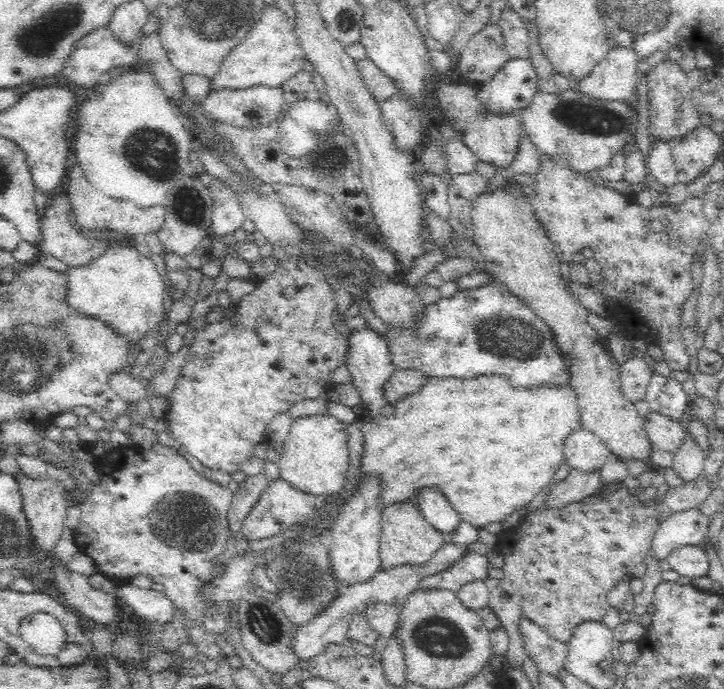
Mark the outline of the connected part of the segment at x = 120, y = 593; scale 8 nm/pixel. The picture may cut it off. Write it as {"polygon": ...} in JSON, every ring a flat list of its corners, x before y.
{"polygon":[[121,584,114,595,116,601,125,602,131,609,131,615,142,616,144,621,157,622,162,626,170,626,174,622,176,608,166,590,142,590,137,586]]}

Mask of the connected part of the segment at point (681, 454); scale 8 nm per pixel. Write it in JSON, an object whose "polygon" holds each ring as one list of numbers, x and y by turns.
{"polygon":[[688,427,684,429,684,442,680,449,673,454,673,469,676,474,686,481,702,477,705,463,704,450,700,448,697,440,690,433]]}

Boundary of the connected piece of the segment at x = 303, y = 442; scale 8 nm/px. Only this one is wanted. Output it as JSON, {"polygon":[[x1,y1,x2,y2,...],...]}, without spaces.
{"polygon":[[330,413,305,416,293,420,287,439,283,442,284,452,277,463,280,476,290,486,314,496,331,496,339,493,346,482,348,472,348,438,346,424]]}

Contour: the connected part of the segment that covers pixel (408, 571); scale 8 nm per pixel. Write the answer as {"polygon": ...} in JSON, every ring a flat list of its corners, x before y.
{"polygon":[[446,542,426,562,399,564,385,571,380,570,367,581,355,582,351,584,352,586,347,586,346,583,340,584,338,589,341,591,341,596,336,600,332,600,332,604,328,604,326,610,320,612,314,620,310,620,304,626,296,628,289,642,291,655,300,661,308,660,322,654,328,643,345,642,348,623,353,614,358,611,364,612,369,604,380,601,402,605,405,599,420,587,420,582,424,578,434,576,452,566,452,563,461,557,464,549]]}

